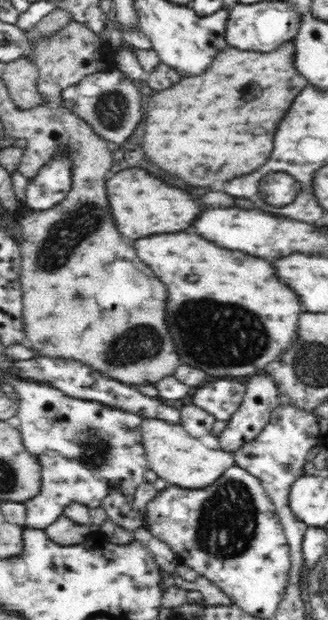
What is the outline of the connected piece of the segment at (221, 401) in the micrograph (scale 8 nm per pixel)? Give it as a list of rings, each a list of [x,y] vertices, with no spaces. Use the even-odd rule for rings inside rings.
[[[220,378],[196,389],[189,402],[196,403],[220,421],[228,421],[245,396],[245,383]]]

